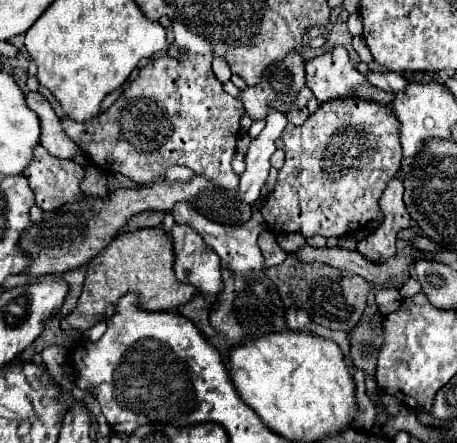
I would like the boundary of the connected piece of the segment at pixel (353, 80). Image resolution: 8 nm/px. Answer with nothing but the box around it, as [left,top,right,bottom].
[306,45,370,103]

